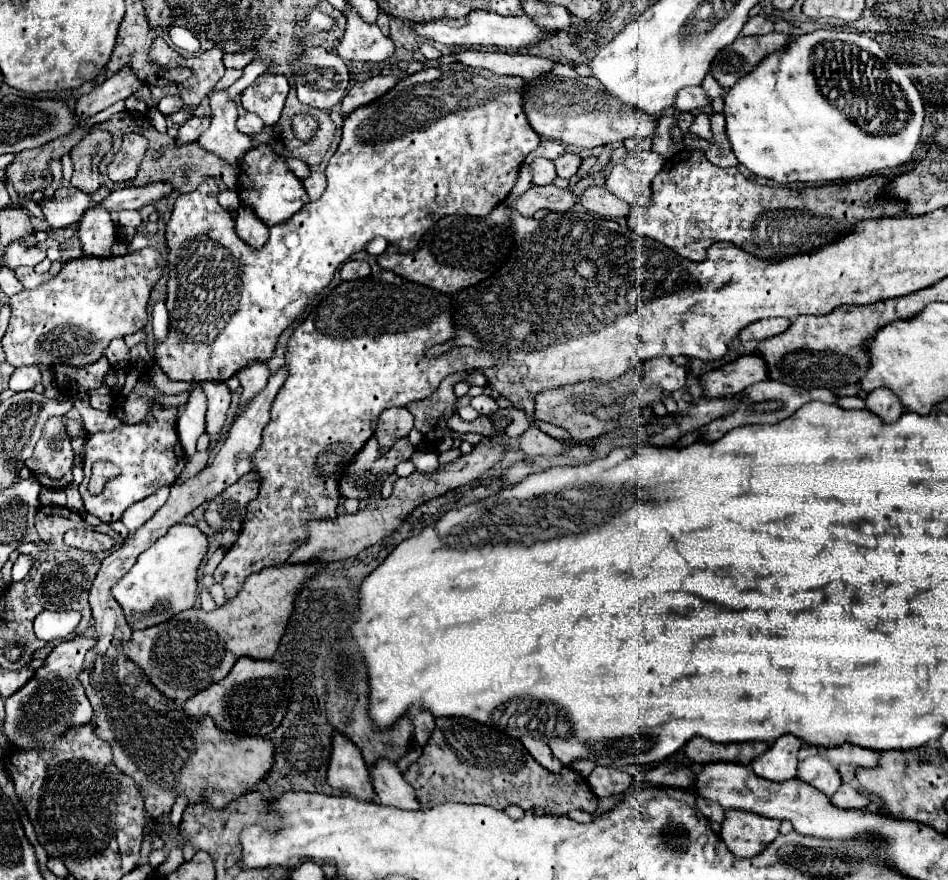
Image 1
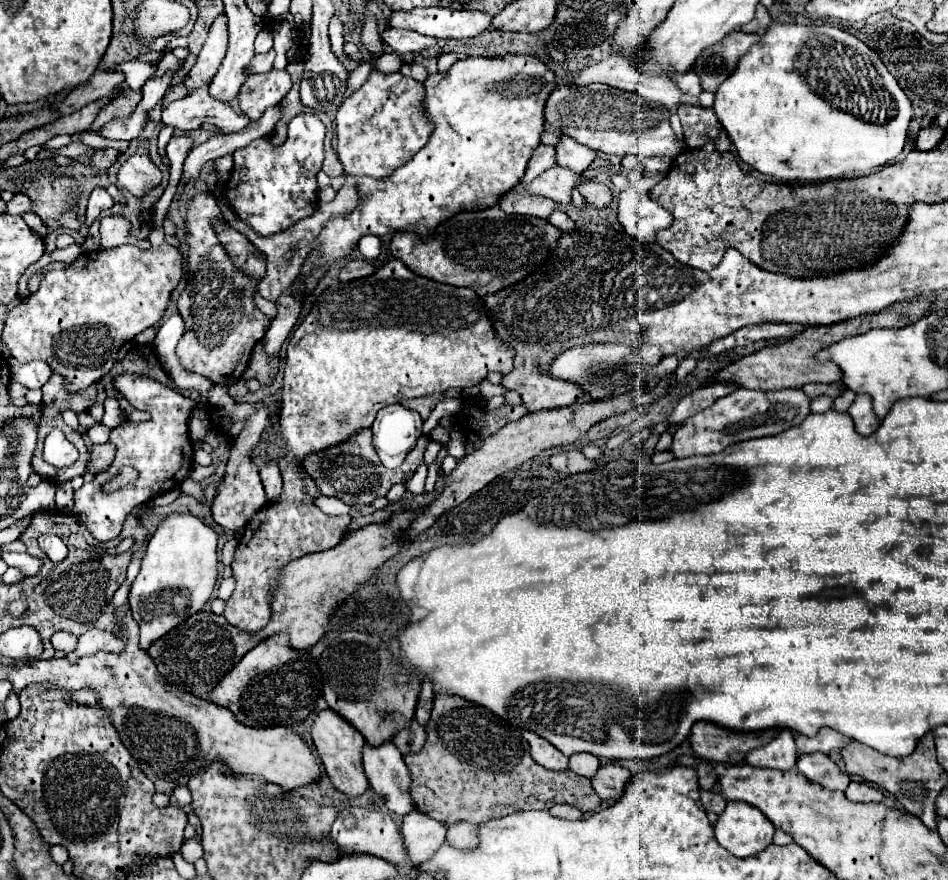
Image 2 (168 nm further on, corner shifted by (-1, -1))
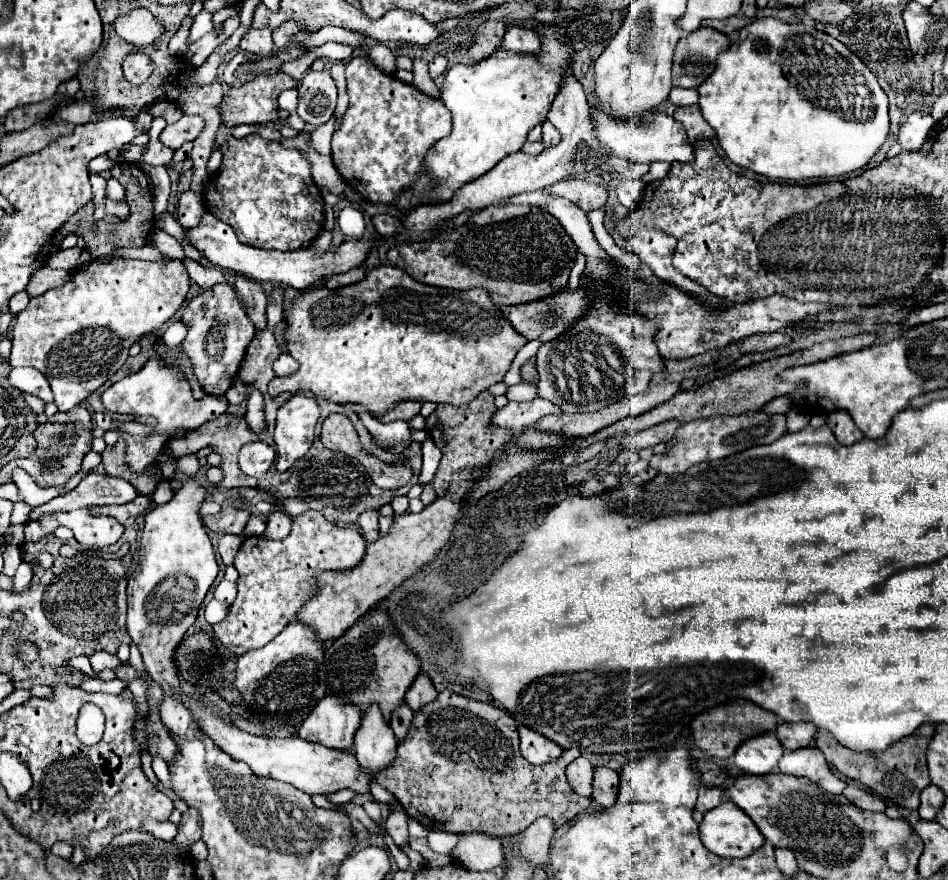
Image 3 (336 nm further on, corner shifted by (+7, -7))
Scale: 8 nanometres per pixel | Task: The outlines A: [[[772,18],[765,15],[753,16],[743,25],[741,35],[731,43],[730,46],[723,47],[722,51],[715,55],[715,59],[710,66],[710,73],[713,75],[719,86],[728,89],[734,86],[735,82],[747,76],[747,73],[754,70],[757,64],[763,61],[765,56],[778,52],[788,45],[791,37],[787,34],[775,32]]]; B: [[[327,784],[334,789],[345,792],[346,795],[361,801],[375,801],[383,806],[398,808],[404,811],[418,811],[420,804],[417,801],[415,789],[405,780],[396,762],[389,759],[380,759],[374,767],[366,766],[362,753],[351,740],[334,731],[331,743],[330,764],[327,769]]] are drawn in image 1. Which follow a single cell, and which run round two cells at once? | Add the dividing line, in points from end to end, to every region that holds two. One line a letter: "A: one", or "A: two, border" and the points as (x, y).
A: two, border (772, 31), (763, 34), (741, 35)
B: two, border (368, 767), (370, 784), (375, 794), (375, 800)

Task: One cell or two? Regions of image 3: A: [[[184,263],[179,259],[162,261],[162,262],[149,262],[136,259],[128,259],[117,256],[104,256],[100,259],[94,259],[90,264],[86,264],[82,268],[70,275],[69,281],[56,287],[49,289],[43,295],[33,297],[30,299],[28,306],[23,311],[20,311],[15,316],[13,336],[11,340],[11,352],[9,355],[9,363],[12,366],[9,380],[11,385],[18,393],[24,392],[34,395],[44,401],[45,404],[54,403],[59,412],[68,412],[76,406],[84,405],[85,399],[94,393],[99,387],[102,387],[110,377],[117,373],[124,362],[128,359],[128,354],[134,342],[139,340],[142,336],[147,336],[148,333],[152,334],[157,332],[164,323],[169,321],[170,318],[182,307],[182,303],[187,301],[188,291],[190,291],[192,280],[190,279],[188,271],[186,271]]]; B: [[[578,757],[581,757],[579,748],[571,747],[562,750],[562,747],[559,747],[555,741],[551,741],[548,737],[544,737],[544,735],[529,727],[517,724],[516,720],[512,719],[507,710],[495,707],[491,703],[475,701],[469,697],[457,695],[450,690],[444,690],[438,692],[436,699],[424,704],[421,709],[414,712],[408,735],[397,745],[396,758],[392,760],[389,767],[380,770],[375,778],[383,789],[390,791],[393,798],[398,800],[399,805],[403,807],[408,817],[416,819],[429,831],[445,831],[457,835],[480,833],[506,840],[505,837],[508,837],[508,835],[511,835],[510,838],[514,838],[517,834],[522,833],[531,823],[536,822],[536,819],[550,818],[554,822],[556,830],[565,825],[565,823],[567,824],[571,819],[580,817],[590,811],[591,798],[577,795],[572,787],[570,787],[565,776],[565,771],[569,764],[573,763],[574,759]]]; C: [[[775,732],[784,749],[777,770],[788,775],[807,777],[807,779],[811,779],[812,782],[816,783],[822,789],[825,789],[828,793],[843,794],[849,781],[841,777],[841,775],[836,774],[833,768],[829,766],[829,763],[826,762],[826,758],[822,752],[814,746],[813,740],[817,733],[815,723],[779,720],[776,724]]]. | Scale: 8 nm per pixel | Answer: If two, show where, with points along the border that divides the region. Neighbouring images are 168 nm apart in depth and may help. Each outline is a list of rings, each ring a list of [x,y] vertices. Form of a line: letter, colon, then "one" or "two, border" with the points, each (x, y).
A: two, border (12, 368), (20, 365), (37, 368), (48, 382), (53, 394), (53, 402)
B: two, border (519, 725), (519, 751), (528, 761), (545, 763), (554, 760), (563, 750)
C: two, border (813, 745), (798, 748), (784, 750)

